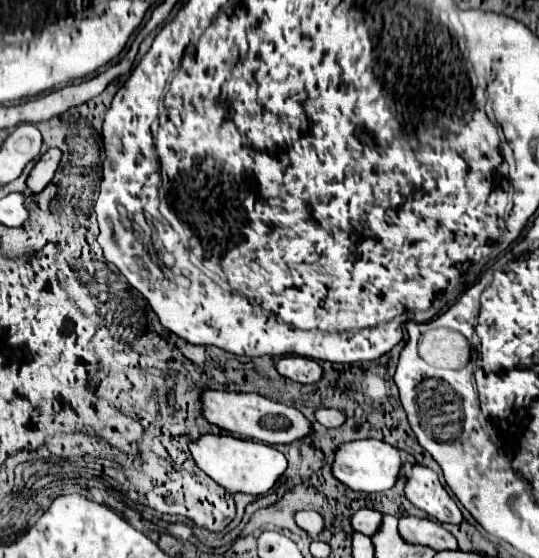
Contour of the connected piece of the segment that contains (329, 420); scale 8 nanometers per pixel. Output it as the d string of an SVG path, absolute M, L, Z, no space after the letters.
M317 409L315 419L323 427L339 427L339 425L343 425L345 415L341 411L337 411L337 409Z

